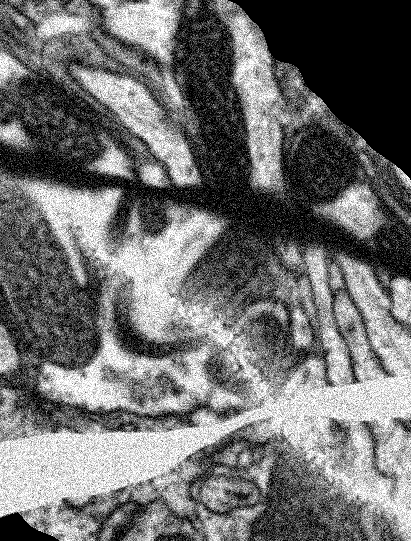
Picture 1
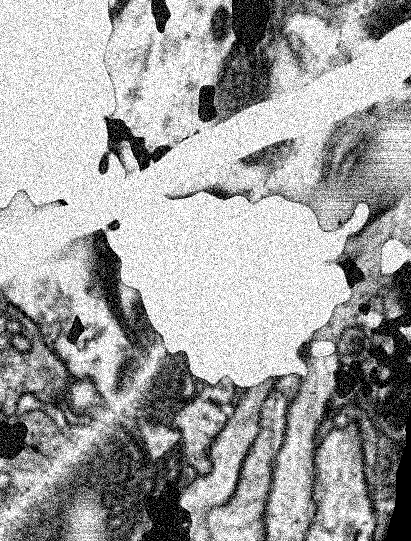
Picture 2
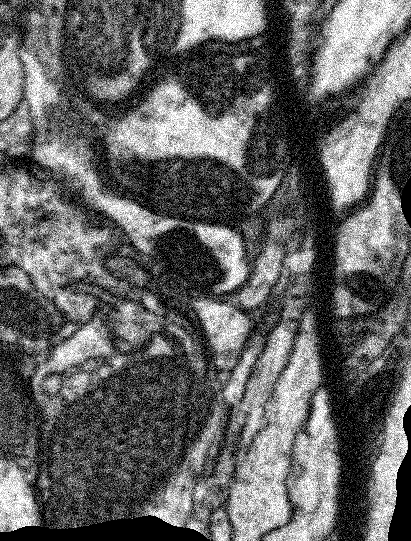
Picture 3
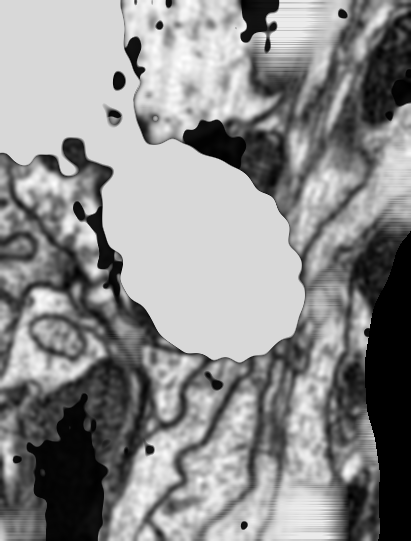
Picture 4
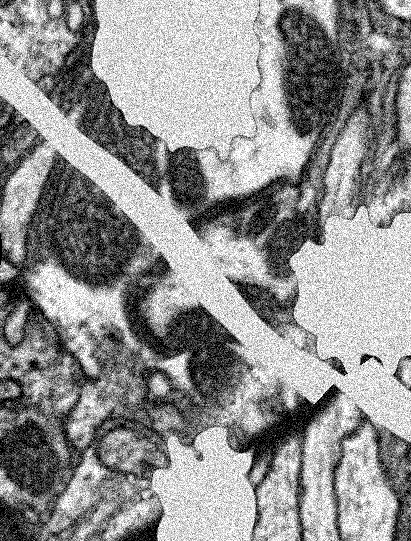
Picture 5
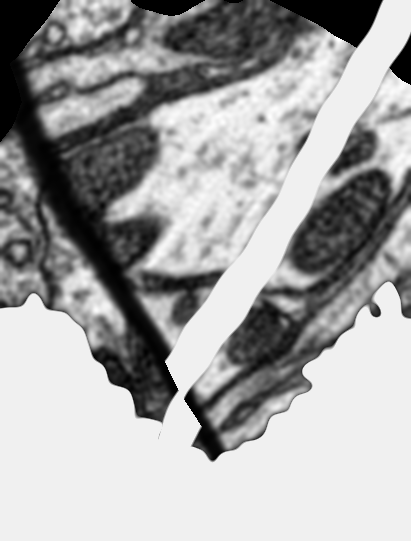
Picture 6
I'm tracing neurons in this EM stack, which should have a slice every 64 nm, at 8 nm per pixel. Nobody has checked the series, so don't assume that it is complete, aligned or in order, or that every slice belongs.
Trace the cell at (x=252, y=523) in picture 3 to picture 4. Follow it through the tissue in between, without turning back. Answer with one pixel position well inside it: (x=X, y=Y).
(x=218, y=471)

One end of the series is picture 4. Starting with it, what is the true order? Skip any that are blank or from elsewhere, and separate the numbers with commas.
4, 6, 2, 1, 5, 3

